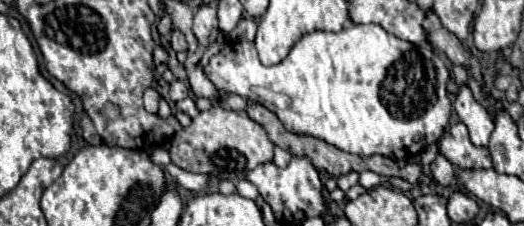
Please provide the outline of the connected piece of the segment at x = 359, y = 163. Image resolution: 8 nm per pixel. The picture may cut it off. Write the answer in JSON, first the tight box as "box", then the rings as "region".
{"box":[247,103,421,185],"region":[[[251,103],[249,109],[247,109],[247,115],[249,115],[253,121],[257,121],[259,125],[263,125],[263,129],[265,129],[267,135],[269,135],[269,139],[271,139],[277,147],[287,149],[287,151],[289,151],[291,155],[295,155],[295,157],[307,157],[307,159],[311,159],[311,163],[315,165],[315,169],[319,169],[319,171],[325,169],[325,171],[327,171],[331,177],[335,177],[335,179],[341,177],[341,175],[347,175],[349,171],[361,173],[361,171],[365,171],[365,169],[375,171],[375,173],[385,175],[385,177],[401,177],[401,179],[409,181],[411,185],[417,185],[419,179],[421,179],[421,166],[415,165],[415,163],[407,163],[407,165],[401,169],[393,159],[383,157],[383,155],[375,155],[375,157],[355,157],[355,155],[345,153],[345,151],[341,151],[341,149],[335,149],[333,145],[327,145],[325,141],[319,141],[319,139],[315,139],[315,137],[293,135],[293,133],[289,133],[287,129],[283,129],[283,125],[281,125],[281,121],[275,117],[275,113],[271,113],[269,109],[265,109],[265,107],[259,105],[259,103]]]}

